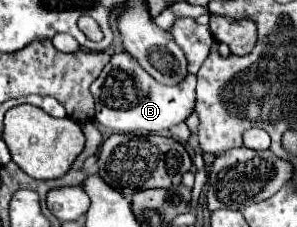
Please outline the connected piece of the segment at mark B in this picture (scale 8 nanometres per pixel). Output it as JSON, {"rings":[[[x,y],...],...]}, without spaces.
{"rings":[[[129,52],[113,54],[101,76],[90,86],[95,98],[95,120],[115,132],[167,132],[193,112],[196,84],[195,74],[189,74],[181,86],[159,84]]]}

